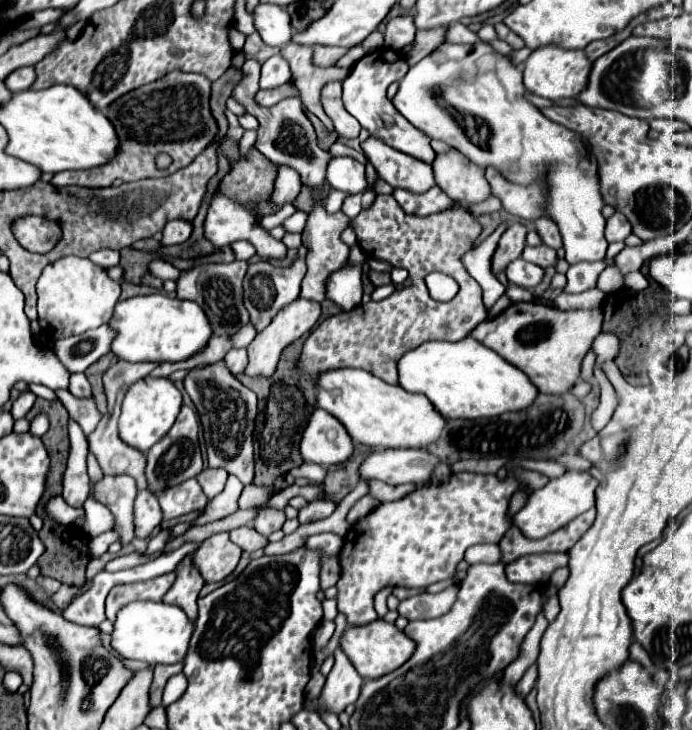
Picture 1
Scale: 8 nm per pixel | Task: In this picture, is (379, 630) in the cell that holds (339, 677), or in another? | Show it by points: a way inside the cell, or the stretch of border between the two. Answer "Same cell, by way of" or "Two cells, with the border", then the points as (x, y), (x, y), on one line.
Two cells, with the border (339, 647), (344, 651), (344, 654), (348, 657), (348, 660), (350, 660), (352, 666), (357, 670), (357, 673), (360, 674), (363, 680)

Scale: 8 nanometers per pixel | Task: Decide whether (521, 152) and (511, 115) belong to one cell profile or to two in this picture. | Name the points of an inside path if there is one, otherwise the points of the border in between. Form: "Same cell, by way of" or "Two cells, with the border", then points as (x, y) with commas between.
Same cell, by way of (520, 151)

